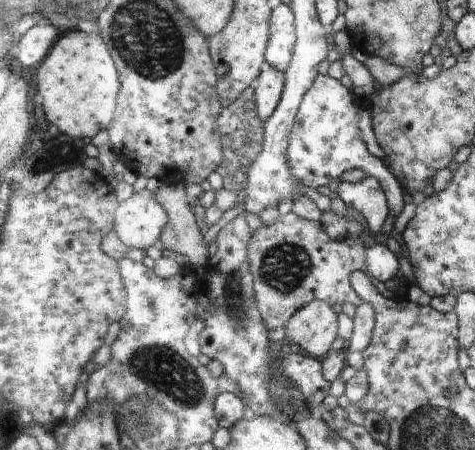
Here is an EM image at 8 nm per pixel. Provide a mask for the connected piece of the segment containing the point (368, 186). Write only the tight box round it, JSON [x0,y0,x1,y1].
[338,178,390,236]

